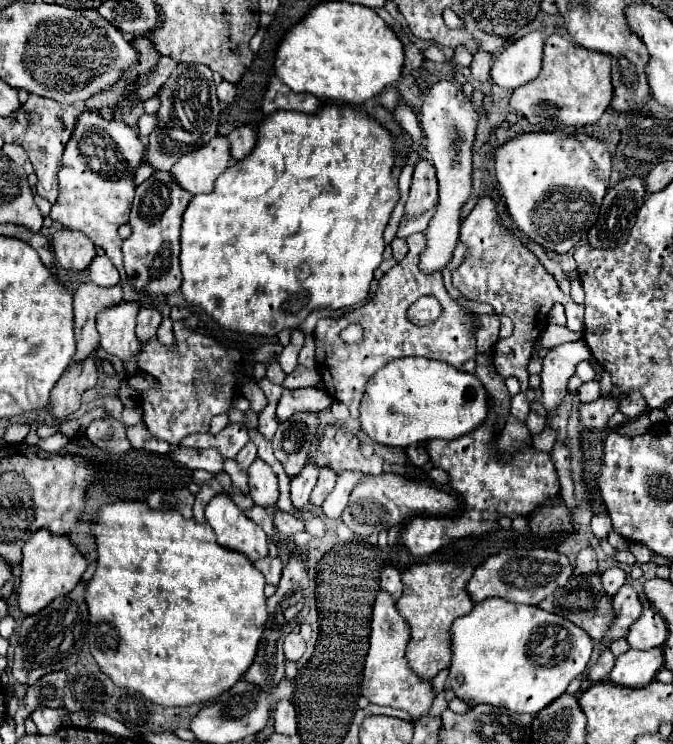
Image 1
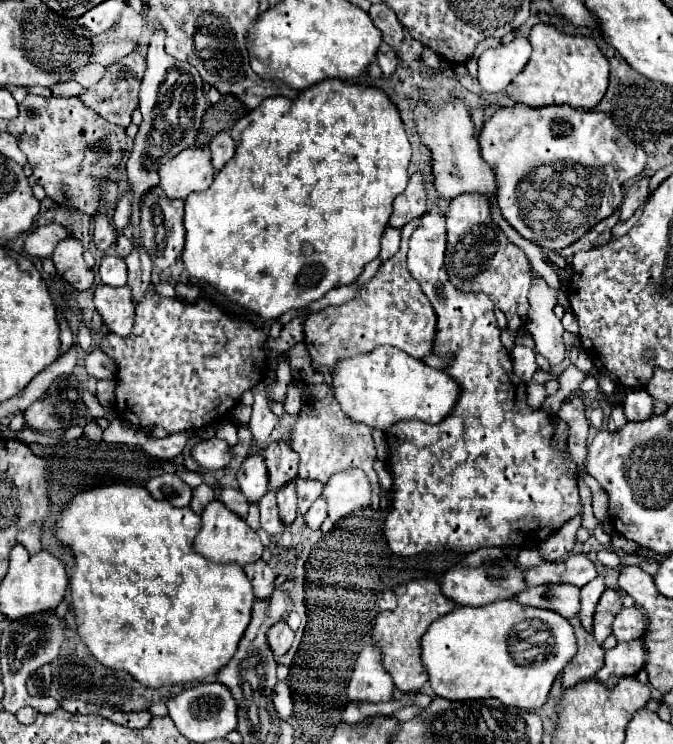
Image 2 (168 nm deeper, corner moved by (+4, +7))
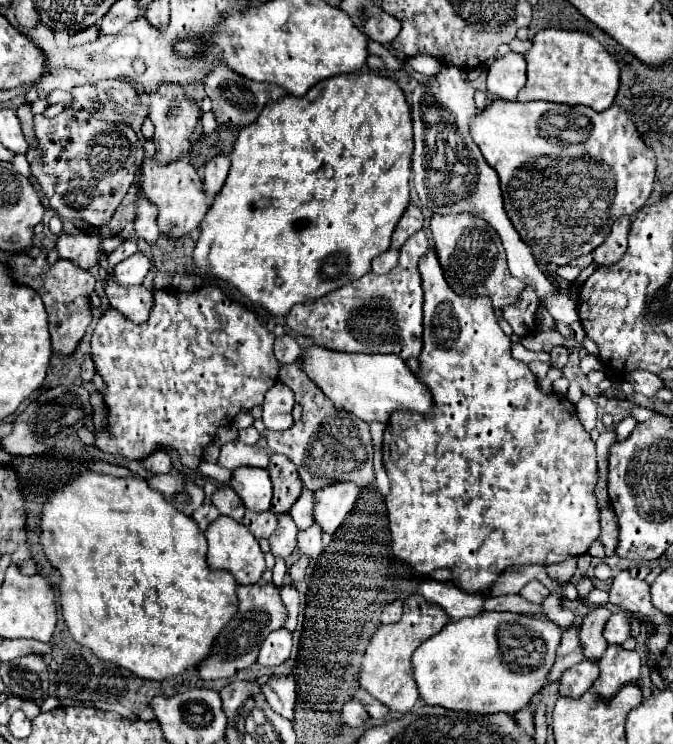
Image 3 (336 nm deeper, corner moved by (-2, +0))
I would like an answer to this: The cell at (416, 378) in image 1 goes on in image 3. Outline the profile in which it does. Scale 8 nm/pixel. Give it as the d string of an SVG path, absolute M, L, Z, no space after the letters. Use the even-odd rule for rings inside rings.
M311 345L301 351L297 361L303 363L303 371L311 375L313 383L335 403L335 407L353 413L365 423L387 423L393 409L399 407L427 413L433 405L427 387L417 381L413 371L397 355L351 355Z

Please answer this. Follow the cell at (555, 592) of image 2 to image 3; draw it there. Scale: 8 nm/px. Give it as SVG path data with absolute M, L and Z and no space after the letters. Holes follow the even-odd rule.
M491 595L483 603L483 611L515 611L515 613L541 613L541 605L527 603L519 595Z

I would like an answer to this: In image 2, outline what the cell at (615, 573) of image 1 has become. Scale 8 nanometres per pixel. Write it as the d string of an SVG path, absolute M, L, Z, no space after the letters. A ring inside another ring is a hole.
M601 574L581 588L581 612L579 612L579 620L581 620L581 624L583 624L585 630L591 630L595 606L599 602L603 590L605 590L605 576L601 576Z

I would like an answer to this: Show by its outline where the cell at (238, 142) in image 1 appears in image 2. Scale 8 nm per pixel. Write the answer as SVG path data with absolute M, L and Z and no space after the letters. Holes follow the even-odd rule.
M219 132L211 142L209 142L209 150L211 150L211 162L213 168L223 168L223 164L227 164L233 154L235 154L235 142L231 138L229 132Z

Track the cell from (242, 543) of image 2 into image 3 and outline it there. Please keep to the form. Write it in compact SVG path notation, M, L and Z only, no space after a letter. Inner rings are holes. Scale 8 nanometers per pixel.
M219 517L205 531L205 537L209 543L207 563L211 569L229 571L235 577L237 585L251 585L261 579L261 573L265 571L265 559L263 559L257 539L251 535L251 531L247 531L247 527L243 527L243 523L237 523L231 517Z

